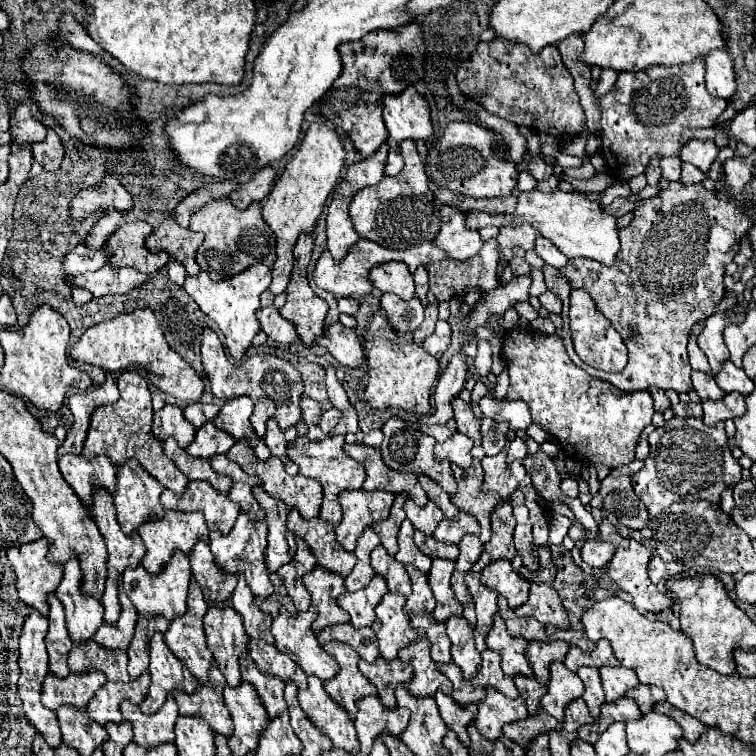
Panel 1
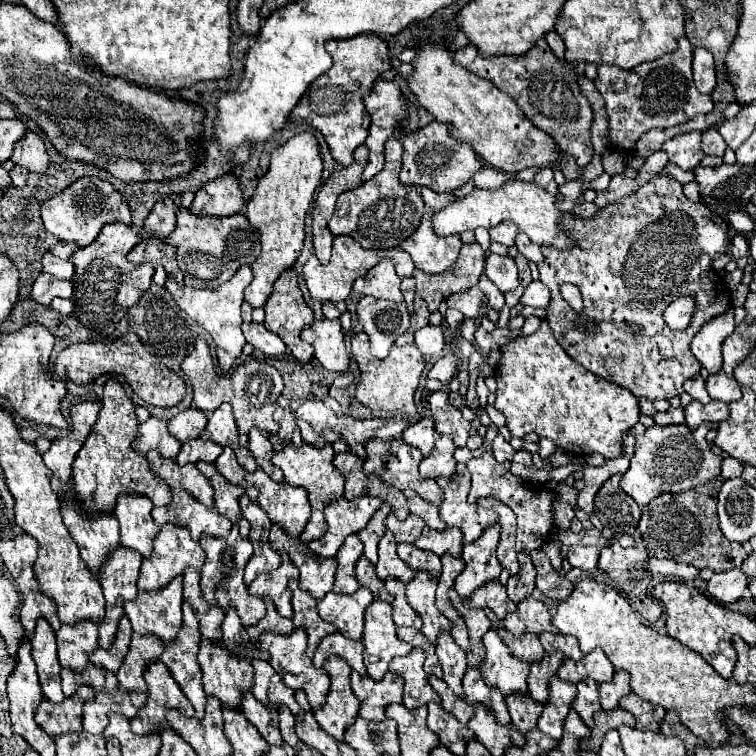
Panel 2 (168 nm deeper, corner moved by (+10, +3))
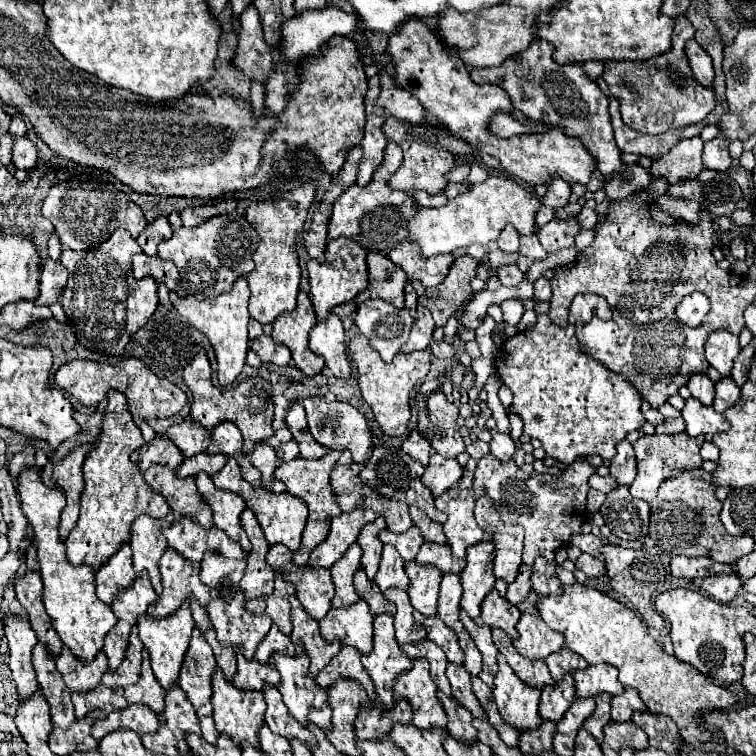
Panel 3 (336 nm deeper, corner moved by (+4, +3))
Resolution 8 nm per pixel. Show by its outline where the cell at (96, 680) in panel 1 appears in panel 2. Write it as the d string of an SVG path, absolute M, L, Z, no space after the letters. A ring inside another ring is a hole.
M78 686L76 694L66 696L62 702L52 704L48 698L42 698L36 710L36 722L50 734L66 734L82 730L82 704L94 698L94 688Z

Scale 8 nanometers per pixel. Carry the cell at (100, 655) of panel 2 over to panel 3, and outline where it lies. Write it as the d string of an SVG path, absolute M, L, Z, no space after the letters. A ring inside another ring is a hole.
M132 628L132 636L130 636L130 646L128 646L126 658L122 660L122 664L120 664L120 668L116 672L108 670L104 674L102 684L108 686L108 688L126 688L130 684L136 684L138 676L140 676L140 662L142 662L140 654L142 654L142 642L138 638L138 630Z

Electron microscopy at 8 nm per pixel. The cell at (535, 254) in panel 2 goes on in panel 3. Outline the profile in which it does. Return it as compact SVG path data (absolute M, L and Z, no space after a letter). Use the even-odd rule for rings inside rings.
M530 234L530 236L520 236L520 254L534 258L534 260L540 260L540 258L546 258L548 252L540 246L536 234Z

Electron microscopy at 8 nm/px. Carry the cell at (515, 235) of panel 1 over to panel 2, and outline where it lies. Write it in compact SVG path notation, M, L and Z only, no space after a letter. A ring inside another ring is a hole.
M510 220L500 222L498 226L490 228L492 240L494 240L494 242L500 242L500 244L504 244L504 246L514 246L516 234L518 234L518 226L516 226L514 222L510 222Z

